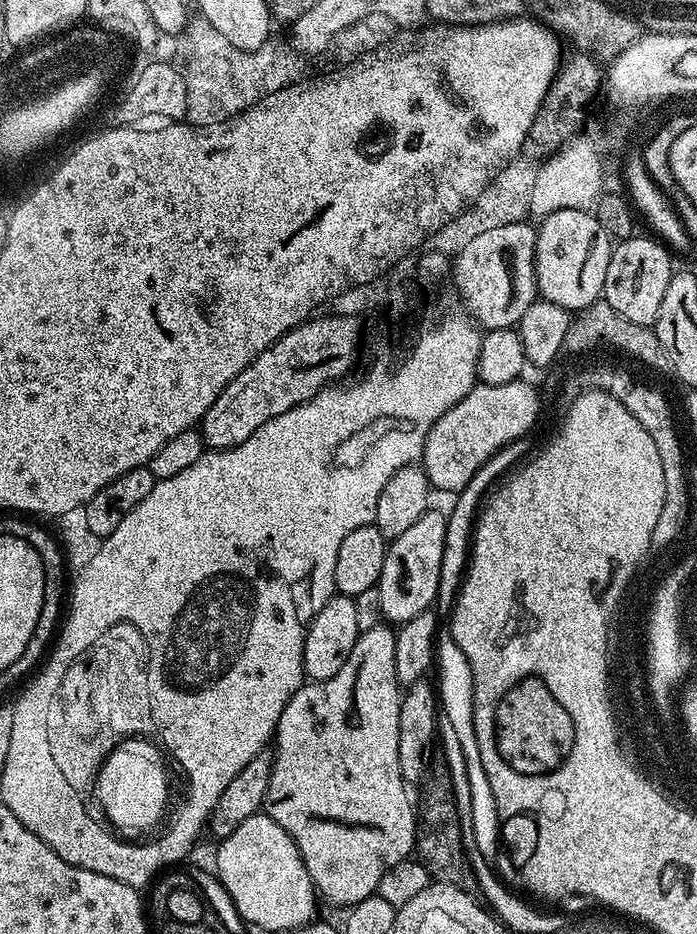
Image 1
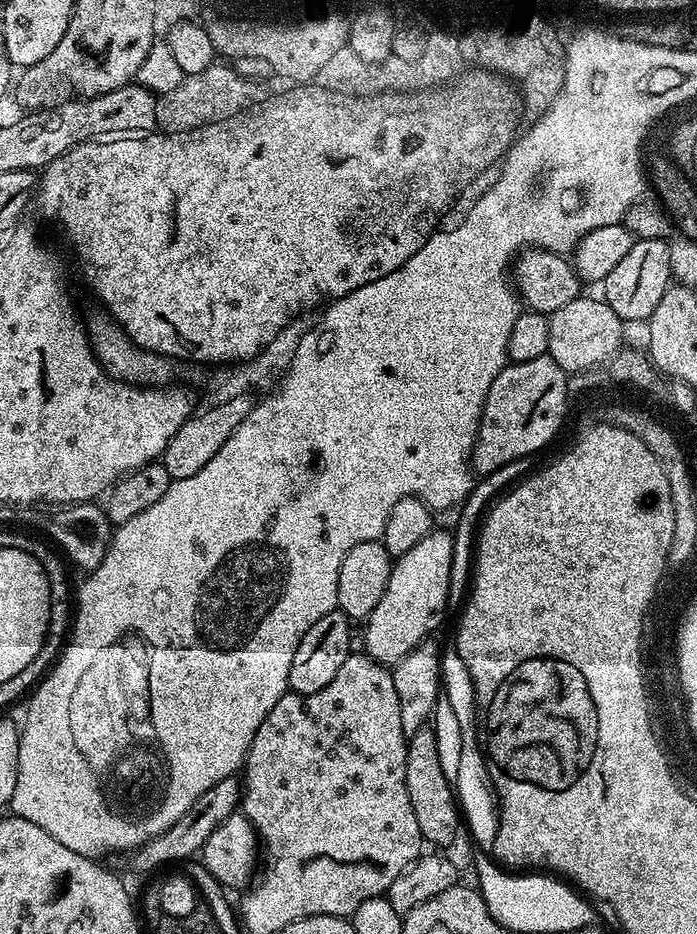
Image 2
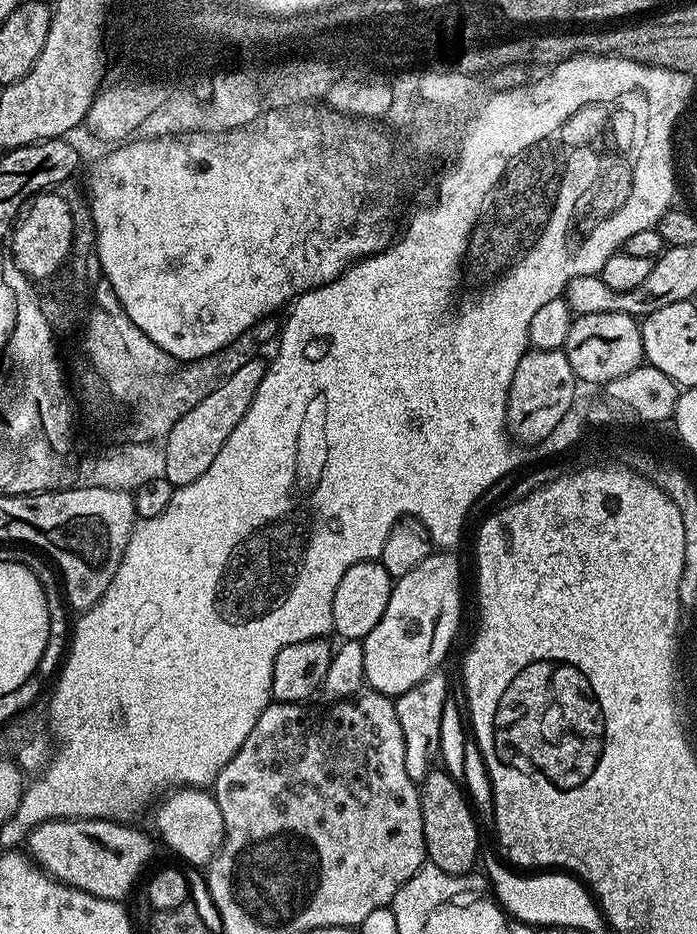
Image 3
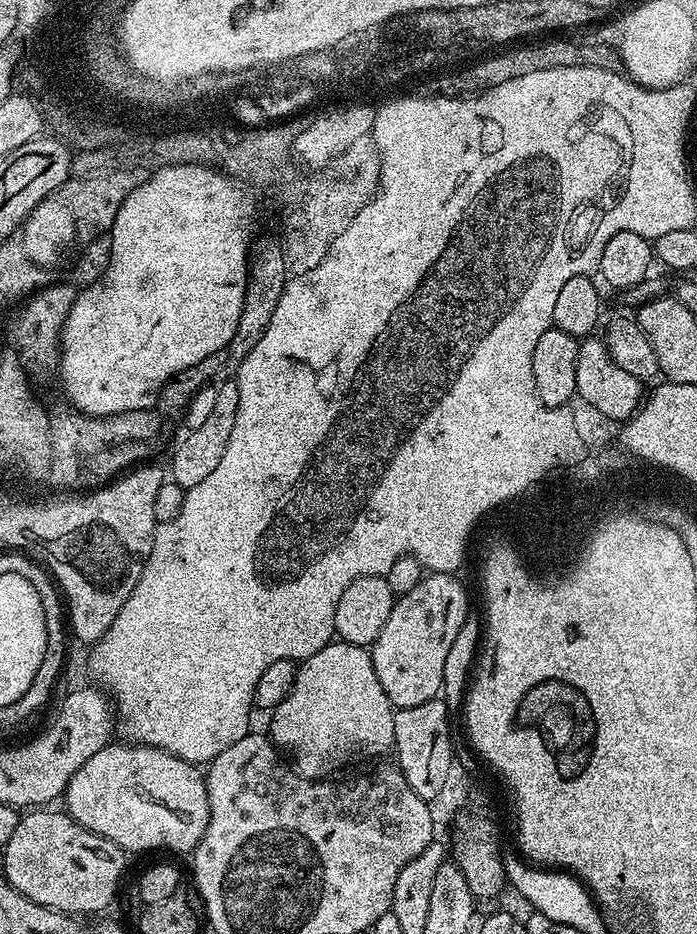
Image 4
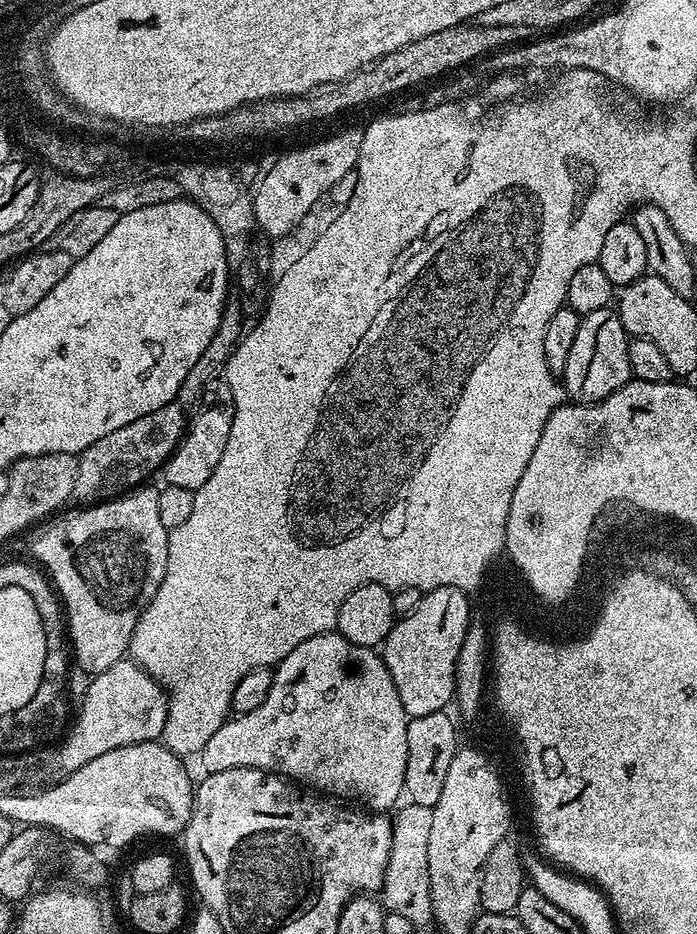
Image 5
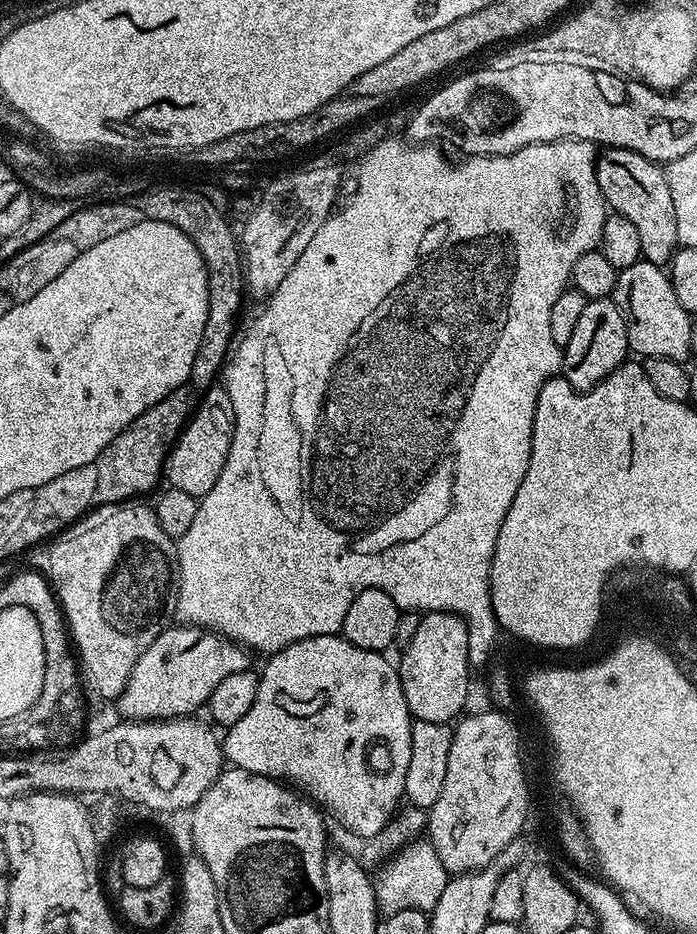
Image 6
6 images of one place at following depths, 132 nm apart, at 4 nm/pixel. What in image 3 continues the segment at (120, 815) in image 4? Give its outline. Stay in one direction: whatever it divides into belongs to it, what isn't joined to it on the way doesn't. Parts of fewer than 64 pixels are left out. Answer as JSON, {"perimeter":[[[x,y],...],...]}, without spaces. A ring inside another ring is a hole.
{"perimeter":[[[182,788],[167,793],[155,808],[157,832],[155,835],[158,840],[160,835],[161,842],[170,851],[177,852],[188,864],[201,864],[201,866],[211,864],[224,840],[222,810],[218,810],[215,795],[203,788]]]}

